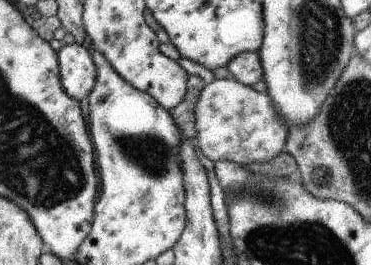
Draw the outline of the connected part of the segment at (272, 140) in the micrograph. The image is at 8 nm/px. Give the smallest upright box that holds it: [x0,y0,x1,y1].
[195,76,288,165]

